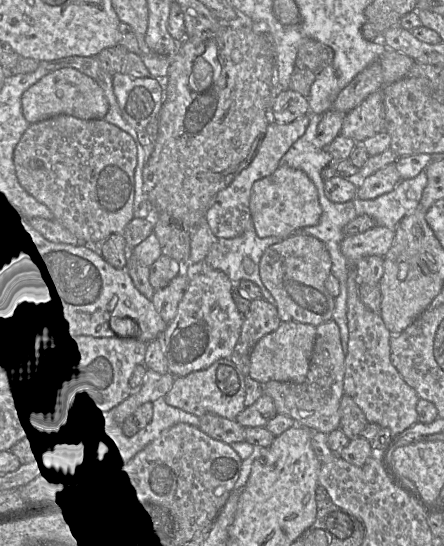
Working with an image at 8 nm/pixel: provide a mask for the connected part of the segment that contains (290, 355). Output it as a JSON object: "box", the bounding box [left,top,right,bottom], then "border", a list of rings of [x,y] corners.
{"box":[249,322,316,384],"border":[[[281,322],[278,329],[263,336],[250,356],[249,376],[261,384],[269,381],[302,383],[309,371],[316,327],[299,322]]]}

